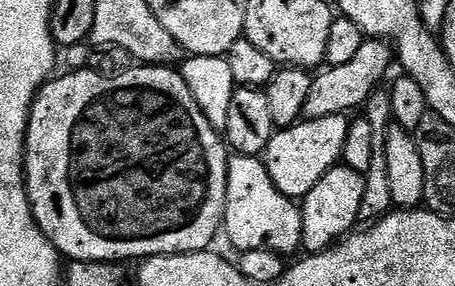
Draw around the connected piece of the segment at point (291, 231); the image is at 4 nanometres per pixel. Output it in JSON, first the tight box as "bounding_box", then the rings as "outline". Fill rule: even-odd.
{"bounding_box":[224,155,303,255],"outline":[[[234,155],[229,158],[224,219],[228,229],[230,225],[230,241],[238,251],[267,249],[273,253],[291,255],[303,248],[301,208],[281,193],[266,170],[265,160],[258,157]]]}

